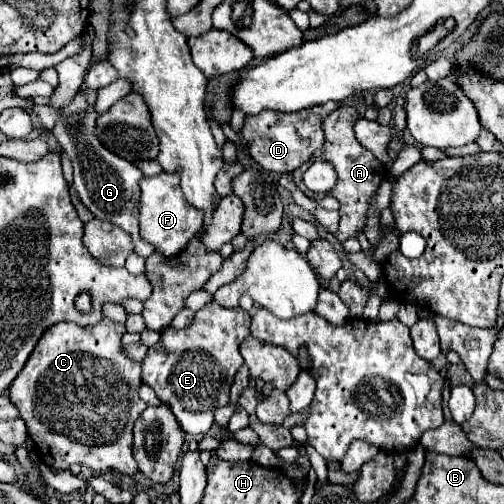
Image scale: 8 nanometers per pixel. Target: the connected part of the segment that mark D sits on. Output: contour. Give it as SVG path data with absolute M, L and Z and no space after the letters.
M324 103L320 107L310 107L308 111L296 111L292 115L280 115L278 111L260 111L260 115L248 115L242 135L248 141L252 159L266 171L292 173L324 145L322 117L338 107L340 103Z

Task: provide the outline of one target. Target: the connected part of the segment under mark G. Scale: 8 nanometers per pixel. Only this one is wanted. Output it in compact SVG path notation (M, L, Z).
M94 63L86 75L82 89L76 93L76 97L68 105L60 107L60 115L58 115L58 121L52 129L52 135L60 143L62 153L68 155L68 159L72 161L74 187L80 195L80 201L94 213L94 217L110 221L110 223L122 227L124 231L128 231L134 239L134 245L136 245L134 251L140 257L148 259L154 253L154 247L148 247L148 243L144 243L140 239L140 235L138 235L138 211L136 211L138 199L140 199L138 183L144 175L134 163L114 155L98 141L98 137L94 133L98 113L96 113L94 103L92 105L88 103L88 91L100 91L102 87L110 85L116 79L118 79L118 71L110 63Z

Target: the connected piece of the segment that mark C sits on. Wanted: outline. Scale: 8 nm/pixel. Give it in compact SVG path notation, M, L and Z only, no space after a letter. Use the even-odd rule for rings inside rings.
M108 317L88 327L58 323L42 335L36 351L32 351L32 355L28 357L24 371L20 371L16 383L12 383L10 401L26 421L28 435L32 437L42 463L46 463L48 467L60 471L68 469L72 463L80 463L92 471L116 469L126 475L134 475L138 471L132 457L132 427L140 411L144 411L144 407L148 405L138 397L140 365L128 361L120 349L124 331L124 325L114 323Z

